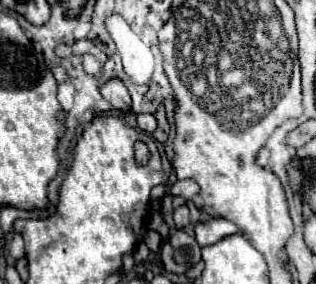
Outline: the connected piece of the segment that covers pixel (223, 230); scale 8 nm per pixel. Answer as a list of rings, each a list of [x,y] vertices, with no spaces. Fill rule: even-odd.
[[[214,217],[214,219],[206,221],[206,223],[196,223],[194,233],[196,233],[198,245],[200,247],[206,247],[206,245],[212,245],[212,243],[220,241],[222,237],[228,237],[228,235],[238,233],[238,227],[232,221],[228,221],[228,219]]]

